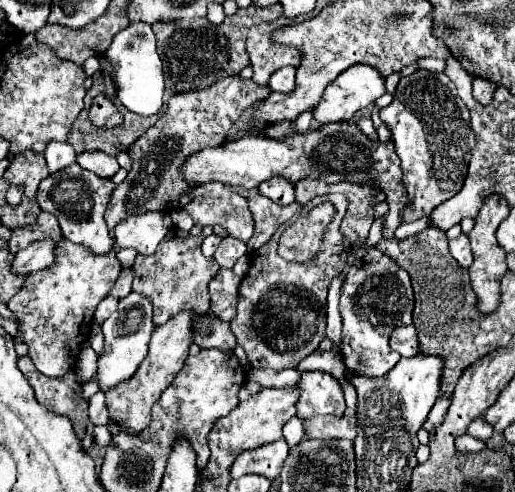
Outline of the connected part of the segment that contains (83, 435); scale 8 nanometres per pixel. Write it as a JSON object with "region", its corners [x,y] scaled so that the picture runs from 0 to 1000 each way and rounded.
{"region":[[[41,724],[33,744],[49,756],[72,817],[99,837],[122,841],[138,854],[150,890],[157,894],[157,915],[173,915],[181,907],[181,862],[173,858],[171,815],[157,809],[157,785],[146,776],[146,756],[134,756],[122,768],[95,768],[72,756],[60,728]]]}

